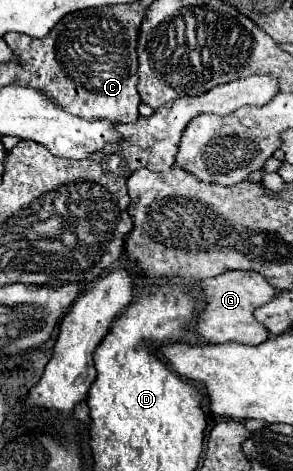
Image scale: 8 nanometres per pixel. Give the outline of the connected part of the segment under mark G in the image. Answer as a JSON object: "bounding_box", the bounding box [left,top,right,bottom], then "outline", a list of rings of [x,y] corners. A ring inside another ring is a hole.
{"bounding_box":[197,270,275,344],"outline":[[[229,270],[225,274],[219,274],[215,278],[207,278],[201,282],[201,290],[205,294],[207,306],[197,318],[197,334],[207,338],[209,342],[243,342],[243,344],[261,344],[269,338],[269,332],[263,324],[259,324],[253,316],[253,310],[261,304],[267,304],[275,290],[269,286],[269,282],[259,274],[251,270]]]}

